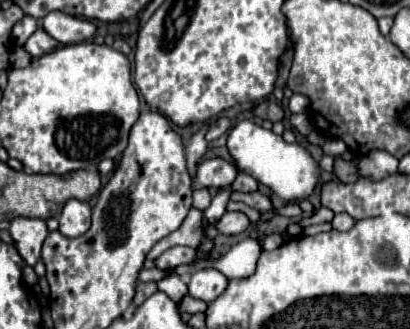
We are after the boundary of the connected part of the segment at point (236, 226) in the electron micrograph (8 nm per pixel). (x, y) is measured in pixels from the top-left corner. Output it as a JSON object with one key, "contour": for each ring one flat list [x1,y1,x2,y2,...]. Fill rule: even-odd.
{"contour":[[225,212,225,216,219,220,217,224,217,230,219,234,225,234,225,236,235,236,235,234,241,234,249,228,251,220,247,214,243,212]]}

